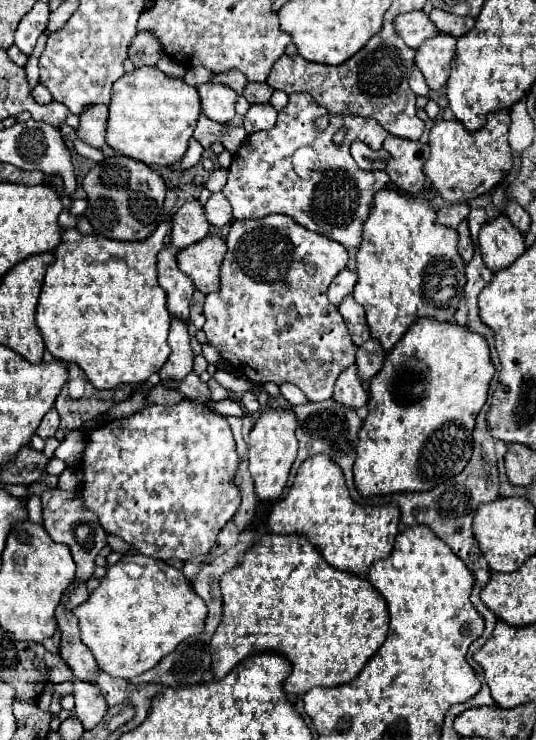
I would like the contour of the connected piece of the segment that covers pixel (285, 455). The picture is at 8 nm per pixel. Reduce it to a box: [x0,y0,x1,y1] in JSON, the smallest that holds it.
[249,407,299,501]

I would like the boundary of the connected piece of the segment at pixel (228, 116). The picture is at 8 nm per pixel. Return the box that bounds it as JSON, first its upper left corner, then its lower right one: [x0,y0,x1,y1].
[197,83,237,125]

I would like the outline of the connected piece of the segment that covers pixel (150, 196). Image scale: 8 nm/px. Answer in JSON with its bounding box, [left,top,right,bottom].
[83,155,165,241]

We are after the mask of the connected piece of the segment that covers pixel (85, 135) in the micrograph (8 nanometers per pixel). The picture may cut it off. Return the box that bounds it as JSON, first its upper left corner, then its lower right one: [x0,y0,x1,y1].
[77,105,107,149]

